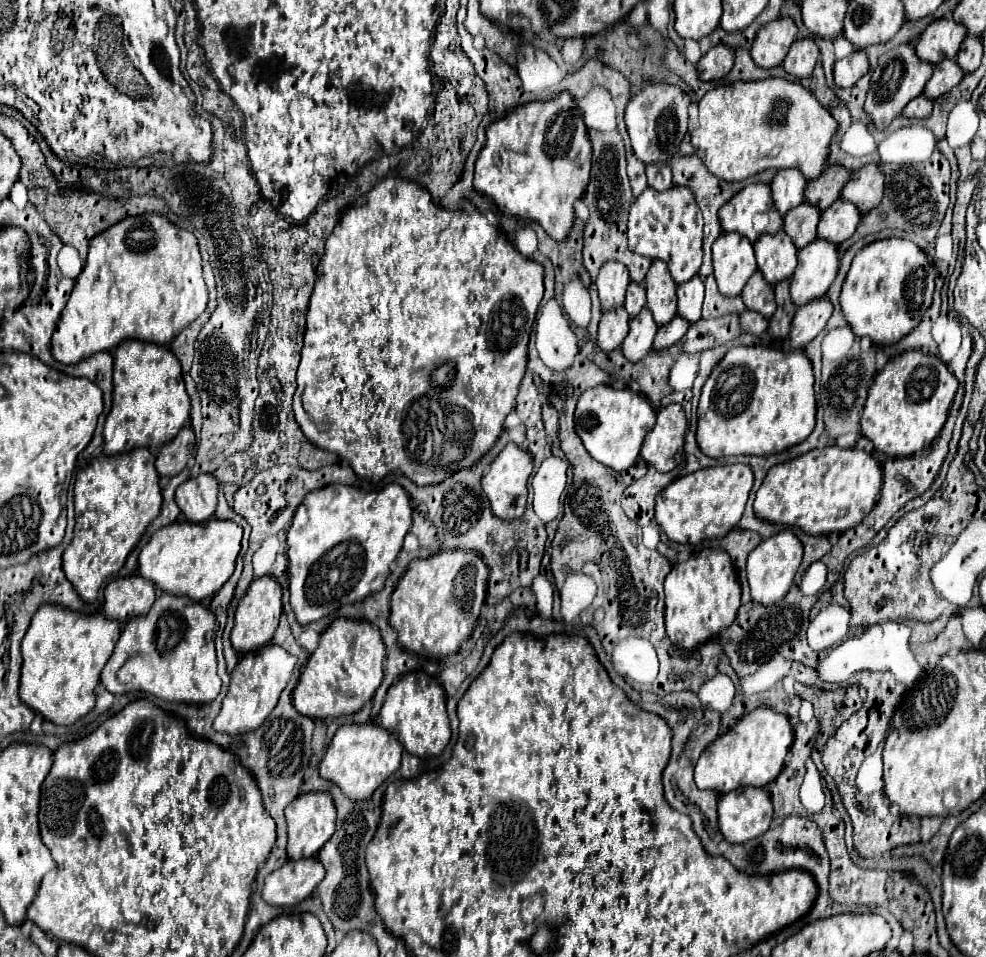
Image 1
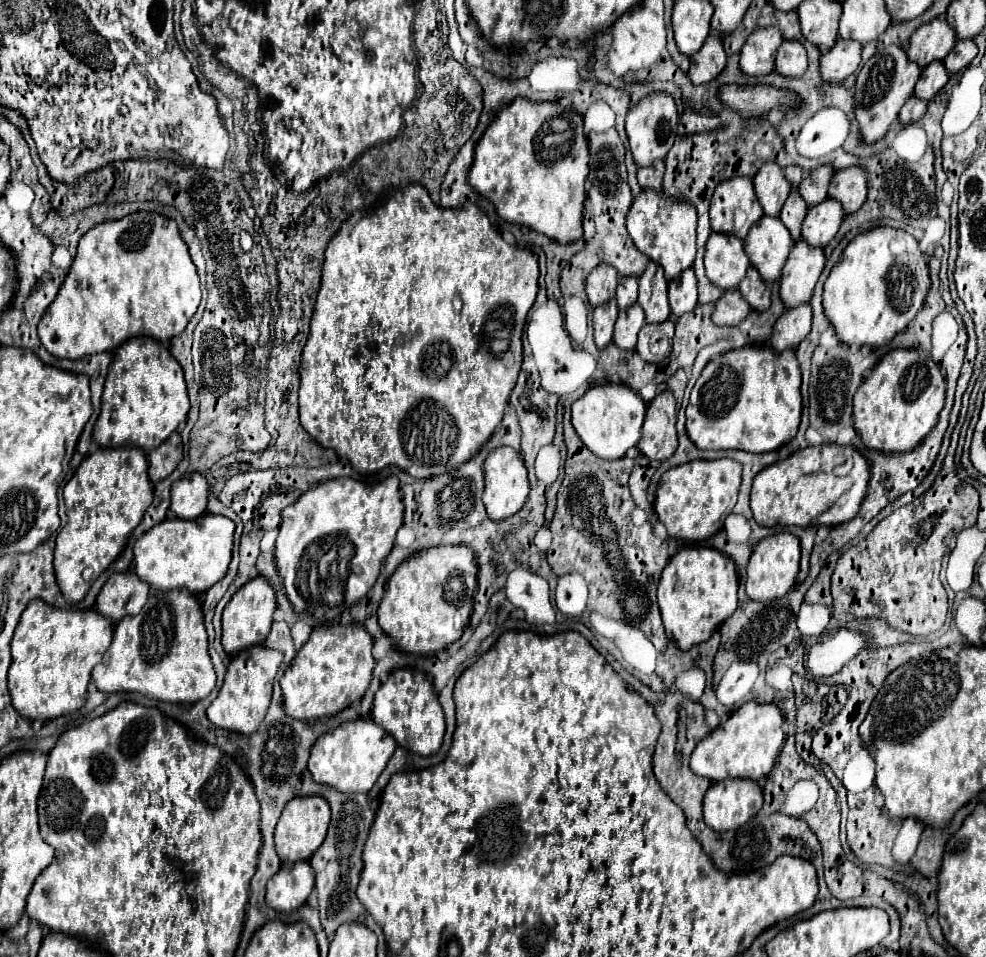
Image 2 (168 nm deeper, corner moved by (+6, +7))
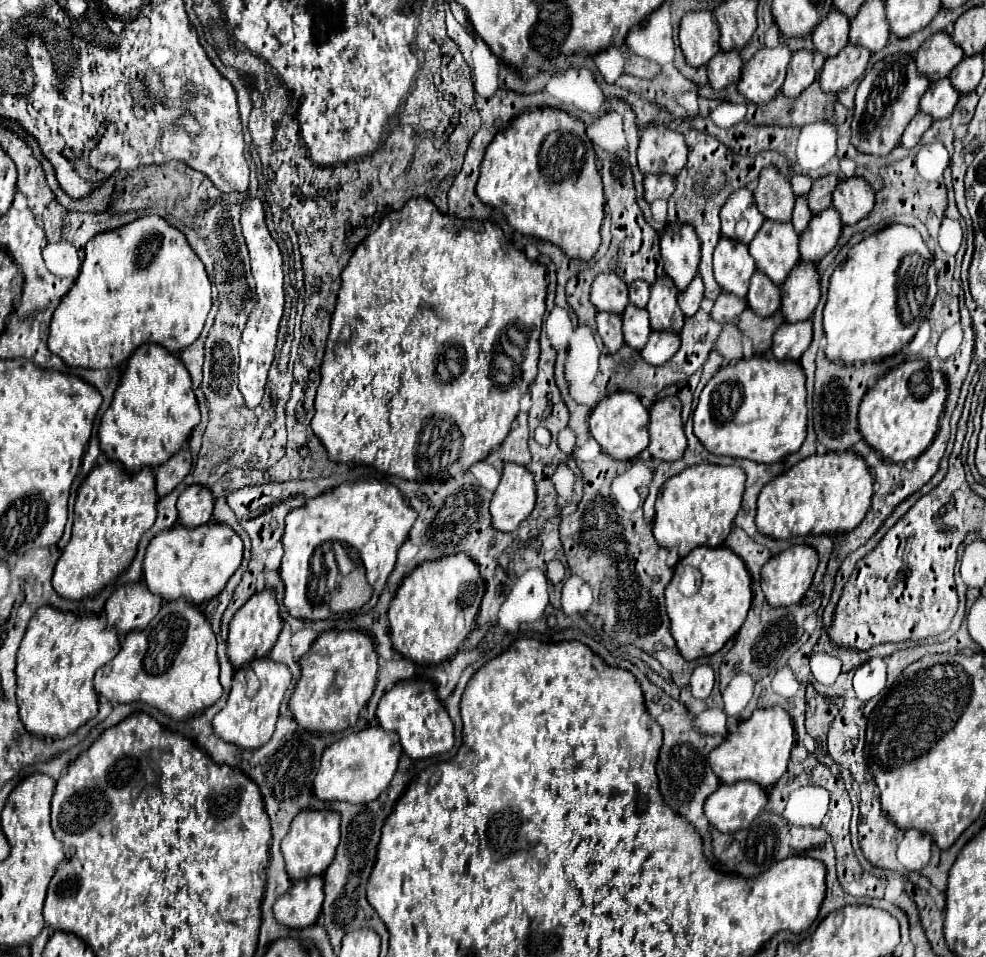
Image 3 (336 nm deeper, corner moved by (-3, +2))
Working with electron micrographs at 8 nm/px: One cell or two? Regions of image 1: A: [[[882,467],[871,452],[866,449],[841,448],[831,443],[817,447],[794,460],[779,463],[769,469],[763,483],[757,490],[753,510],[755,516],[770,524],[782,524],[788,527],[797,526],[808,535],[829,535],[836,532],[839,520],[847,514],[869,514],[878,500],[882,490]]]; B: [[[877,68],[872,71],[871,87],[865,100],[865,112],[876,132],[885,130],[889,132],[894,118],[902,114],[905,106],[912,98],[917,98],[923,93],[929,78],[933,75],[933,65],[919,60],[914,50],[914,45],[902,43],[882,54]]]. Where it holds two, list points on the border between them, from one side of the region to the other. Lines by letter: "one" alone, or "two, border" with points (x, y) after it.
A: one
B: one

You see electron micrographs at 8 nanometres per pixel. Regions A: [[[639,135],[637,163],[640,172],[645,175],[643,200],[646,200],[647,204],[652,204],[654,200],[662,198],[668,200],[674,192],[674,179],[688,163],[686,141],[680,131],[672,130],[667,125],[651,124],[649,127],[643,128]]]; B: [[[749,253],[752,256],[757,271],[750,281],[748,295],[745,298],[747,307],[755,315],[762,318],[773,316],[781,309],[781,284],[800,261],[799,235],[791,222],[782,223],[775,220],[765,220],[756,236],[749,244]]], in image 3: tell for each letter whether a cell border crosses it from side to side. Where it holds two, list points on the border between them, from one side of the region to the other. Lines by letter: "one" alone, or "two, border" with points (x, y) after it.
A: two, border (645, 175), (648, 173), (661, 173), (671, 175), (674, 178)
B: two, border (757, 271), (765, 273), (779, 286)

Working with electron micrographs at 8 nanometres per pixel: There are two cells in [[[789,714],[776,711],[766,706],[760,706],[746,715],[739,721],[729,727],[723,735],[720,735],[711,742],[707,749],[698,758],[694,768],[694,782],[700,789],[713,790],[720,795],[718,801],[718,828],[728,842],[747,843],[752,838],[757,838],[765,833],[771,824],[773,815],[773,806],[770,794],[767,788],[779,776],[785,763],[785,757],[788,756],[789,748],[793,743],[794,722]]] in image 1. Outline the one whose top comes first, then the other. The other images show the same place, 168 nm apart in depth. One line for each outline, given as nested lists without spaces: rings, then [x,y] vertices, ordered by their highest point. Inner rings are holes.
[[[760,706],[746,715],[742,716],[739,721],[729,727],[723,735],[720,735],[711,742],[707,749],[698,758],[694,768],[694,782],[700,789],[713,790],[719,795],[731,793],[731,790],[739,789],[743,786],[755,786],[768,788],[779,776],[785,763],[785,757],[788,756],[789,748],[793,743],[794,722],[789,714],[776,711],[766,706]]]
[[[743,786],[720,795],[718,828],[728,842],[747,843],[769,829],[773,811],[767,788]]]

